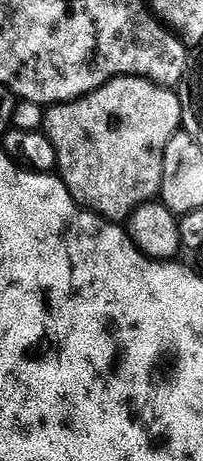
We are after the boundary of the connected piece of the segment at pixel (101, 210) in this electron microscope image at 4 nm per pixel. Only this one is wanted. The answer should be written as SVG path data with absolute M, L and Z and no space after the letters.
M114 78L105 86L73 102L58 102L45 111L43 132L55 144L57 170L65 187L80 206L110 224L128 223L130 216L161 193L167 144L182 129L181 95L147 78Z

